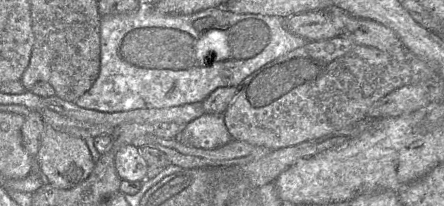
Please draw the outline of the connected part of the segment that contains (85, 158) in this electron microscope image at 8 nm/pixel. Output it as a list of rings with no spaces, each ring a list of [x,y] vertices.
[[[44,126],[36,157],[45,181],[57,188],[71,189],[93,171],[94,162],[84,139]]]

